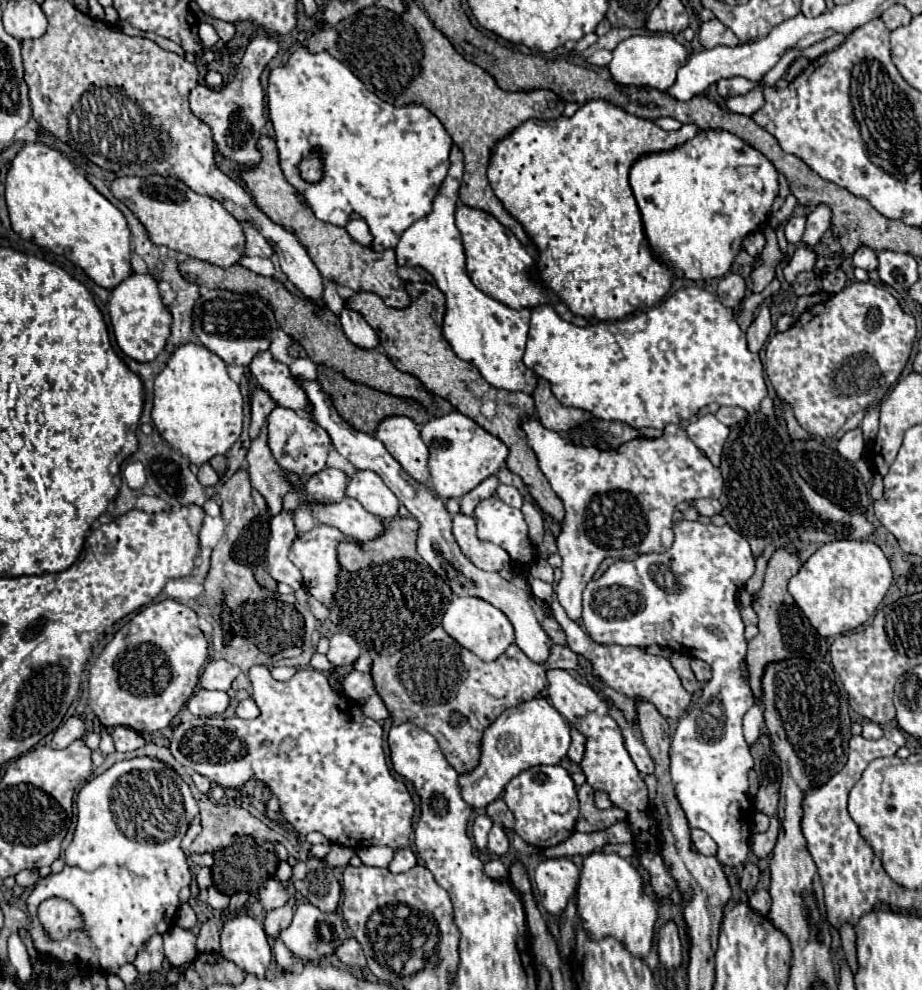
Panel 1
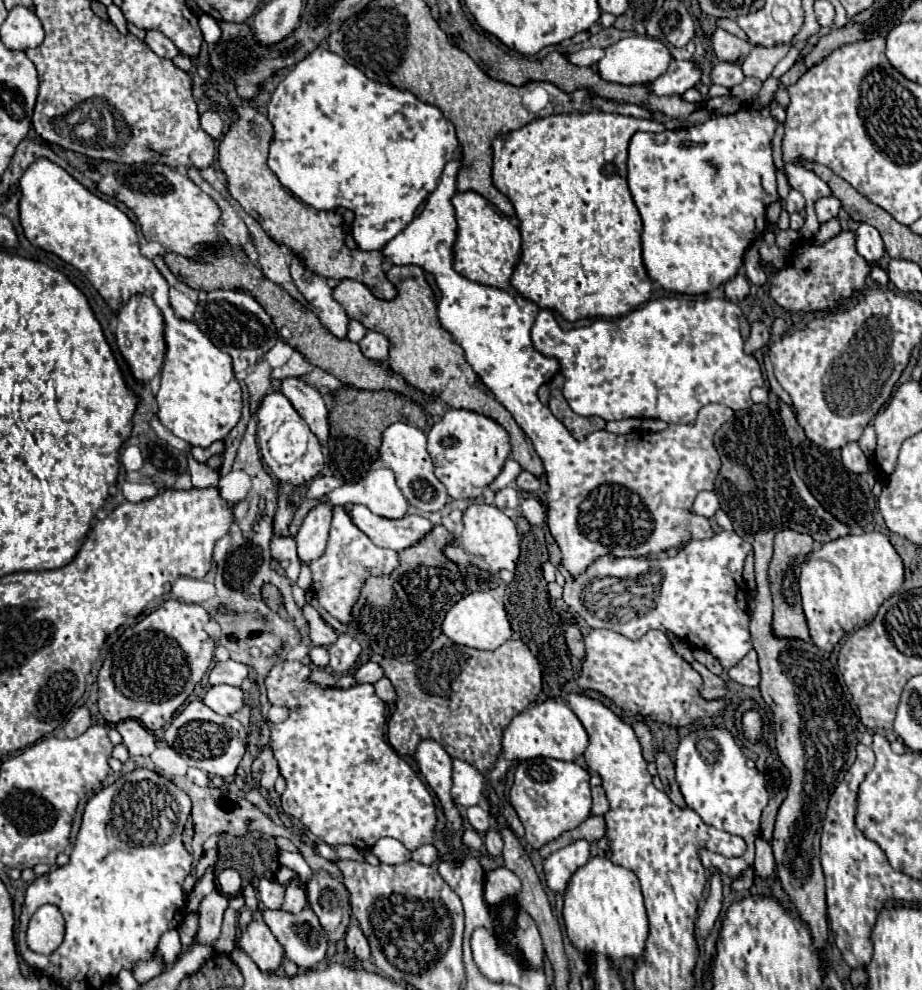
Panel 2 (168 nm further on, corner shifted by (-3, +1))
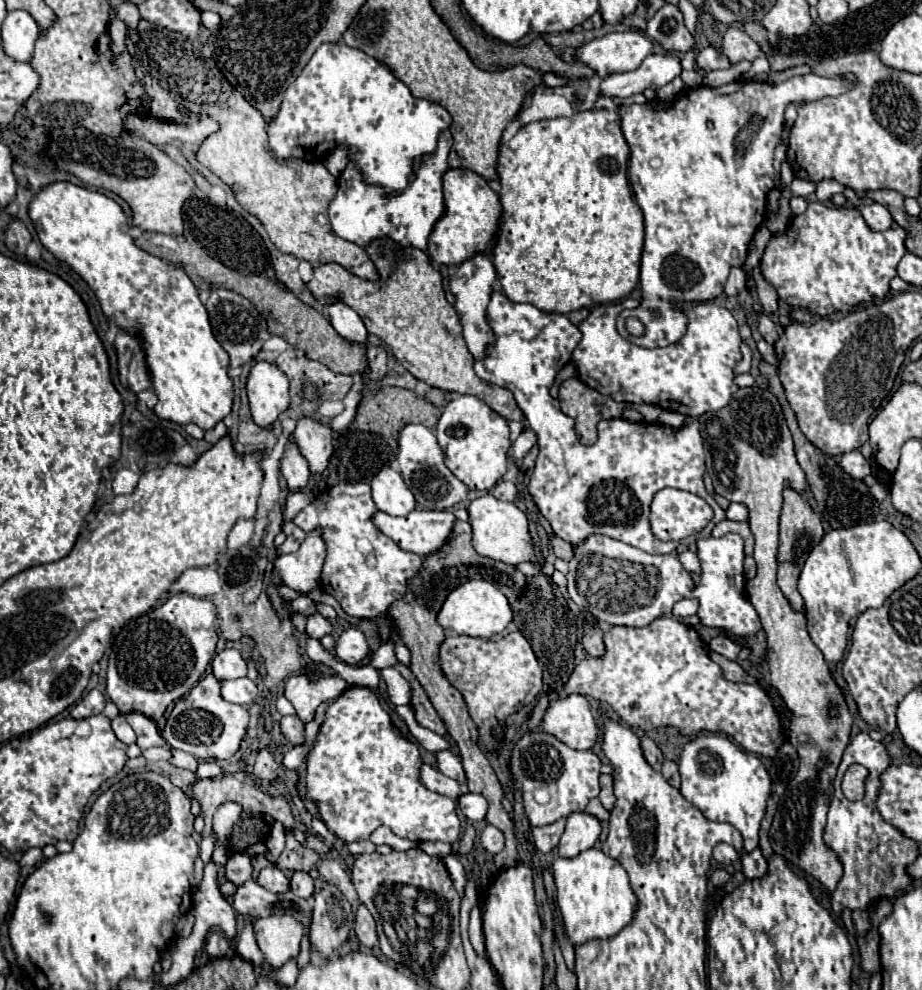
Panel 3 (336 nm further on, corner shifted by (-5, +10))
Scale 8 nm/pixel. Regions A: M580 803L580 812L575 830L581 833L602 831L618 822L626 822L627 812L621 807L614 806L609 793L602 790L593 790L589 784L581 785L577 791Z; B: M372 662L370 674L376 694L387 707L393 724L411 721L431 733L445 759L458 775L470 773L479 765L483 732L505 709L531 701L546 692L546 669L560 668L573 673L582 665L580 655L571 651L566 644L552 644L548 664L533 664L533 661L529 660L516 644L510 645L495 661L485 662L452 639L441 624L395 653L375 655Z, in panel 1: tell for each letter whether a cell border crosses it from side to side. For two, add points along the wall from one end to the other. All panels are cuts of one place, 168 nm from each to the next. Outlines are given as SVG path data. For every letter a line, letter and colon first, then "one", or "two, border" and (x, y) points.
A: two, border (594, 790), (593, 804), (597, 808), (602, 810), (613, 806)
B: one

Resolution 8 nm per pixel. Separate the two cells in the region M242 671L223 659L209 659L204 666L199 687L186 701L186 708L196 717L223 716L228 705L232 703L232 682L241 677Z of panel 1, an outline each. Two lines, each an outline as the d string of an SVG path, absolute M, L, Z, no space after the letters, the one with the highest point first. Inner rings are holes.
M211 658L202 670L198 684L203 689L231 693L233 691L231 687L232 682L235 679L239 679L241 675L242 671L237 665L233 665L233 663L229 663L229 661L224 661L223 659L214 660Z
M197 687L186 701L186 708L196 717L223 716L228 705L232 703L231 693L208 690Z

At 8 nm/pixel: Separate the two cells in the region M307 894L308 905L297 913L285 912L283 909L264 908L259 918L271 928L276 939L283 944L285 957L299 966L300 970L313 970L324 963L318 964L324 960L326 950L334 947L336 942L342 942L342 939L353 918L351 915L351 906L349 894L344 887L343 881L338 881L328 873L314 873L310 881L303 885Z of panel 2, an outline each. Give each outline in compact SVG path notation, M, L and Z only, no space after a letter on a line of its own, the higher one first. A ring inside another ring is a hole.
M314 873L310 881L303 885L307 894L307 903L311 906L317 920L334 947L342 939L353 918L349 894L343 881L338 881L328 873Z
M309 904L297 913L285 912L283 909L272 910L264 908L259 918L263 919L268 928L271 928L276 939L280 941L280 944L283 944L285 957L295 962L300 970L313 970L313 968L324 964L318 964L318 962L324 960L326 950L331 950L331 946L320 925L320 921L317 920L317 916Z

